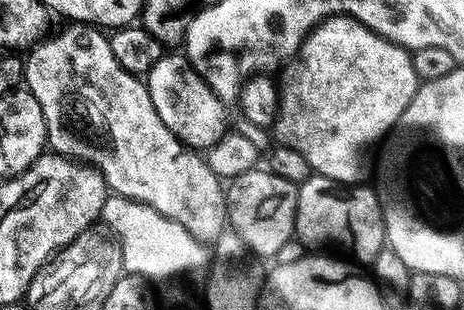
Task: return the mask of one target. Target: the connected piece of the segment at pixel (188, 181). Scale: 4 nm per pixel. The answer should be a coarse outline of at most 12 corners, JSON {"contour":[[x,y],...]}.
{"contour":[[99,27],[29,47],[47,147],[197,242],[223,179]]}

